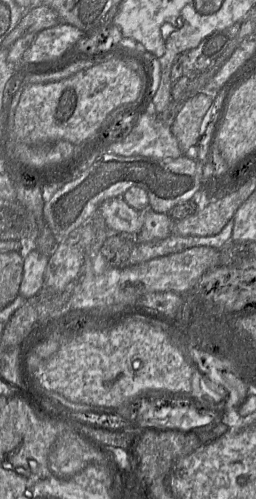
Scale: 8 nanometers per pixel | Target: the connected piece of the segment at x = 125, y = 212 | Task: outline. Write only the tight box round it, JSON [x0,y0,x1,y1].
[98,197,143,235]

